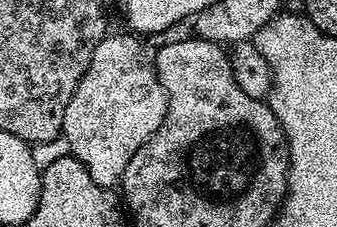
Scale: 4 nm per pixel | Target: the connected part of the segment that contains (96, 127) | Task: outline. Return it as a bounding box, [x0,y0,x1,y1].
[61,32,167,187]

